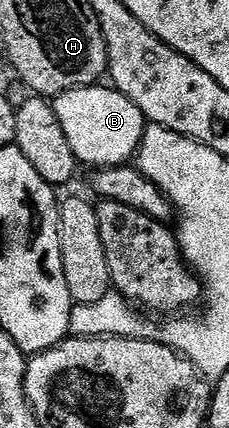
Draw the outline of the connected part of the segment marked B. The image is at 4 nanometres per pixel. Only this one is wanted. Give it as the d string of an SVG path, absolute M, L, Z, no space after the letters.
M97 83L71 89L58 94L52 101L52 109L58 115L58 123L62 123L62 132L70 142L77 162L81 166L92 165L93 170L129 164L139 150L146 128L142 111L138 111L126 95L105 85Z

